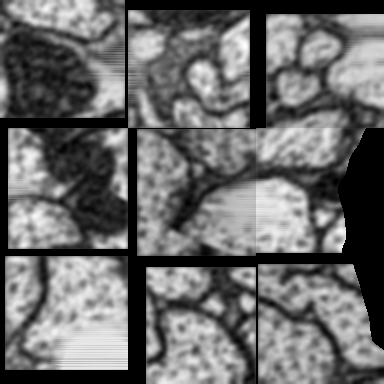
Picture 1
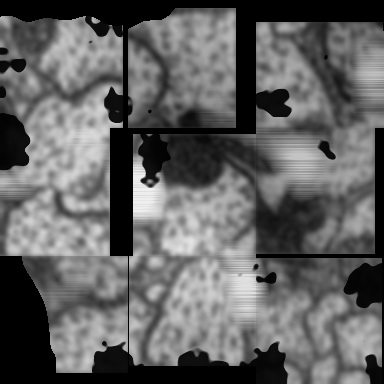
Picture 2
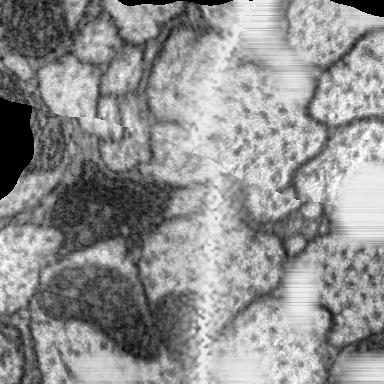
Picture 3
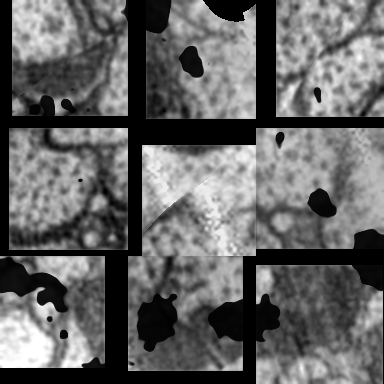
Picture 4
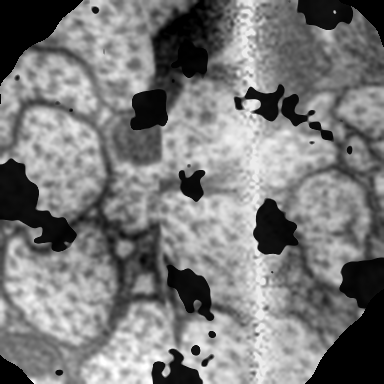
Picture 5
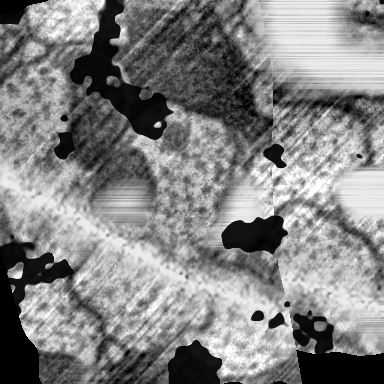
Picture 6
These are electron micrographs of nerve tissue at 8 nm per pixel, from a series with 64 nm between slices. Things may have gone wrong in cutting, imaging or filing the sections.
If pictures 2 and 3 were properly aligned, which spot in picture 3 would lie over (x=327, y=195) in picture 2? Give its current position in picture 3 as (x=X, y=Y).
(x=51, y=226)

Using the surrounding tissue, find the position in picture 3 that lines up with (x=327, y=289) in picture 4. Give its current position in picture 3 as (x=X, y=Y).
(x=79, y=221)

